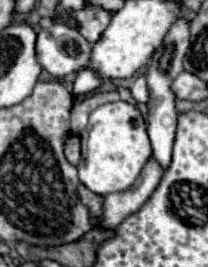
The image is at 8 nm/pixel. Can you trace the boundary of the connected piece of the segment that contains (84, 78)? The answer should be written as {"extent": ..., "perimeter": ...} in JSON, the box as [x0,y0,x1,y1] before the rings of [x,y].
{"extent":[72,69,104,95],"perimeter":[[[84,69],[82,73],[76,75],[72,93],[74,93],[74,95],[86,95],[86,93],[96,91],[102,83],[104,83],[104,79],[102,79],[96,71],[92,71],[92,69]]]}

